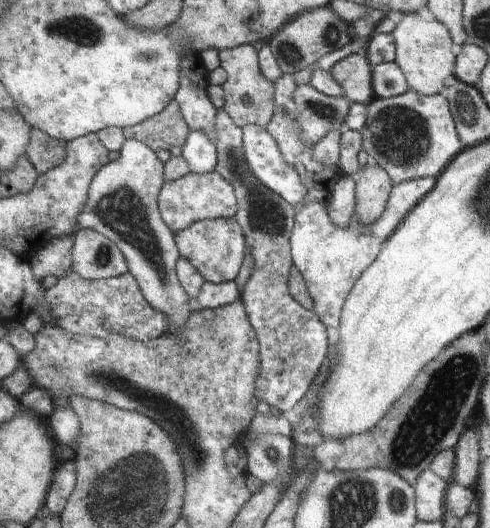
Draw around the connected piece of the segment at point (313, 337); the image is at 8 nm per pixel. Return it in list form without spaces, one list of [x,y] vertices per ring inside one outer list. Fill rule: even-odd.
[[[220,108],[215,115],[215,172],[233,187],[238,202],[234,219],[243,231],[246,247],[251,247],[255,269],[241,295],[234,281],[219,284],[205,282],[195,302],[201,309],[215,309],[241,299],[259,345],[259,377],[255,381],[257,399],[265,401],[273,412],[283,414],[303,399],[331,355],[327,327],[315,311],[305,309],[289,293],[288,281],[294,266],[290,236],[295,225],[295,208],[253,177],[243,155],[243,131],[233,123],[229,113]]]

